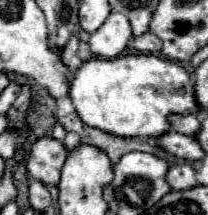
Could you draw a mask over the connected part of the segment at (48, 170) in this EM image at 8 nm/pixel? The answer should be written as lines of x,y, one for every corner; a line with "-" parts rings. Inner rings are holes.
40,138
30,148
26,170
30,178
40,180
42,184
58,184
62,164
66,160
66,148
56,138

